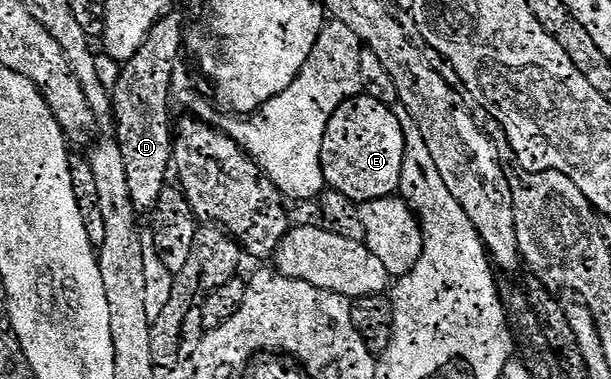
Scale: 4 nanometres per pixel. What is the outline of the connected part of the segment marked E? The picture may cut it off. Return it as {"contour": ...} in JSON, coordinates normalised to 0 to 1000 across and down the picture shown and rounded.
{"contour":[[[584,251],[561,266],[547,293],[527,367],[527,462],[535,496],[566,515],[578,536],[594,536],[640,520],[653,501],[658,472],[658,420],[661,417],[661,348],[658,325],[648,309],[648,288],[633,288],[615,256]]]}

